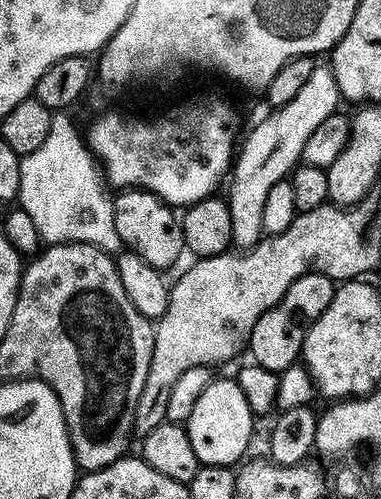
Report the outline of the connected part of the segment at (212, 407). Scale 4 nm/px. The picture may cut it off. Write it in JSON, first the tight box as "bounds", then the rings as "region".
{"bounds":[187,377,255,467],"region":[[[214,377],[213,382],[204,390],[203,396],[195,400],[195,408],[191,408],[187,423],[191,448],[195,448],[195,456],[204,465],[232,467],[233,462],[240,463],[246,457],[245,449],[253,438],[253,422],[255,415],[251,408],[247,408],[243,388],[239,388],[239,384],[232,377]]]}

